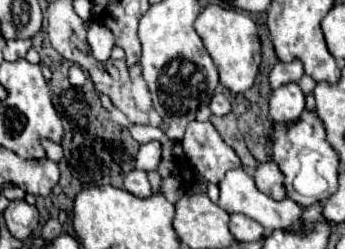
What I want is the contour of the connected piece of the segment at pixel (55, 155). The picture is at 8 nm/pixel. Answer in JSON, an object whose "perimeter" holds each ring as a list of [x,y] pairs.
{"perimeter":[[[42,139],[40,143],[42,143],[42,147],[44,147],[46,155],[48,155],[52,161],[56,161],[56,163],[58,163],[58,161],[62,159],[62,147],[60,147],[58,143],[54,143],[54,141],[48,141],[48,139],[46,139],[46,141]]]}

